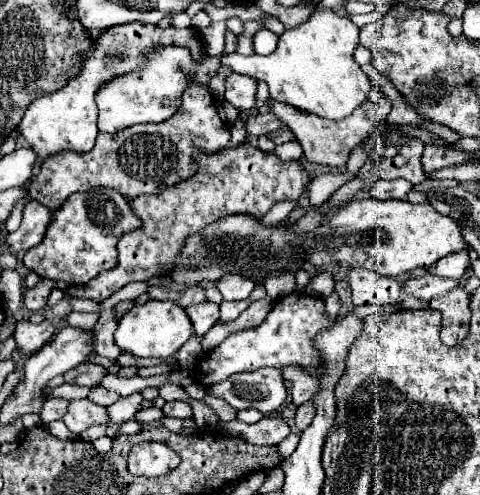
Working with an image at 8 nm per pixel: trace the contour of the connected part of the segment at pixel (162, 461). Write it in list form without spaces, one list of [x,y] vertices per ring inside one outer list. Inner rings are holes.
[[[140,442],[132,447],[127,465],[132,475],[160,477],[178,465],[178,455],[159,442]]]

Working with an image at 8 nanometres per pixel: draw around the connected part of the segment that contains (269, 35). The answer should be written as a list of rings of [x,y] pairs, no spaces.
[[[260,29],[260,31],[256,33],[256,39],[252,39],[254,51],[256,51],[256,53],[260,53],[260,55],[274,53],[276,43],[278,43],[278,35],[274,35],[274,33],[272,33],[272,31],[268,31],[268,29]]]

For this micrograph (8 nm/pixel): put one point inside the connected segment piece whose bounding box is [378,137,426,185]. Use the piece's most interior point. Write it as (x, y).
(406, 164)

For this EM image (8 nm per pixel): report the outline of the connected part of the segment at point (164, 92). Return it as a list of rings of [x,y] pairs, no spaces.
[[[160,45],[152,51],[146,51],[146,55],[148,57],[140,71],[118,75],[116,79],[104,83],[100,91],[96,91],[98,129],[102,133],[116,133],[138,123],[160,123],[172,117],[180,107],[182,93],[190,85],[208,87],[208,79],[212,79],[220,67],[218,57],[204,57],[200,61],[194,61],[190,51],[180,45]]]

